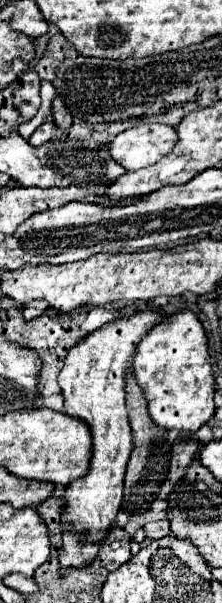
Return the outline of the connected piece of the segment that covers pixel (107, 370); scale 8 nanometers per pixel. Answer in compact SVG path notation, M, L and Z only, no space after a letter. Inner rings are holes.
M142 307L136 309L130 315L120 315L108 323L104 323L102 327L98 327L96 331L92 331L90 335L86 335L78 345L74 345L64 361L64 367L58 375L58 383L62 387L62 395L64 395L64 411L66 415L78 417L82 421L86 421L92 429L92 461L90 461L90 471L82 477L76 479L74 483L70 483L66 487L66 511L62 513L62 521L68 523L66 531L64 531L64 551L60 555L60 565L62 569L66 567L84 567L86 563L90 563L90 559L94 557L94 553L98 551L98 543L102 541L102 535L106 535L106 527L110 527L110 523L114 523L116 513L120 509L122 503L122 481L124 481L124 471L126 471L126 463L128 457L132 453L132 433L130 433L130 425L128 425L128 411L126 411L126 403L124 403L124 387L126 387L126 373L128 373L128 365L130 359L136 351L136 345L140 343L140 339L162 321L164 317L158 313L158 309L154 307ZM88 531L88 539L86 543L80 543L76 539L72 539L74 533L82 533Z

